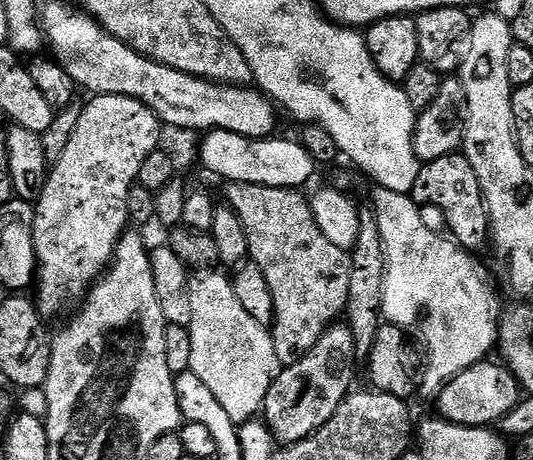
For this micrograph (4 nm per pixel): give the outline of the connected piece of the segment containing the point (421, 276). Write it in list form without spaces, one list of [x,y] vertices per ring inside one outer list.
[[[379,187],[373,188],[372,205],[376,215],[376,222],[378,223],[378,231],[382,235],[382,243],[384,244],[384,257],[388,261],[388,271],[384,274],[384,315],[383,320],[389,325],[397,325],[398,328],[405,331],[417,333],[418,336],[424,337],[424,341],[428,344],[428,370],[425,371],[424,377],[422,373],[422,380],[418,385],[418,393],[422,398],[429,397],[435,399],[440,396],[441,391],[444,389],[445,383],[452,377],[457,377],[462,371],[466,371],[466,367],[474,367],[478,362],[485,360],[489,356],[488,353],[497,348],[498,338],[500,336],[500,314],[502,312],[502,304],[500,305],[500,297],[496,294],[496,289],[492,286],[492,281],[488,278],[488,269],[484,265],[479,265],[475,261],[473,254],[468,251],[456,251],[460,253],[436,253],[436,245],[432,241],[428,241],[428,233],[420,226],[420,221],[416,217],[412,217],[412,213],[408,210],[410,201],[407,196],[393,195],[390,191],[381,189]]]

